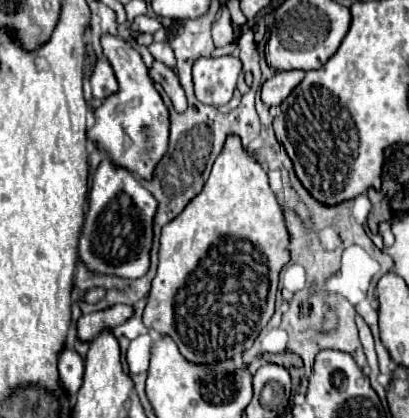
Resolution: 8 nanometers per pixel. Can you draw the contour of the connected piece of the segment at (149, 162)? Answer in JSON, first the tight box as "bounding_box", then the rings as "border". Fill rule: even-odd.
{"bounding_box":[87,35,169,181],"border":[[[103,35],[101,45],[105,57],[109,59],[115,71],[119,91],[107,97],[99,107],[95,107],[93,111],[95,125],[87,129],[87,139],[113,165],[119,165],[151,181],[155,167],[163,159],[169,145],[169,109],[165,107],[161,95],[153,87],[153,81],[147,73],[147,65],[133,47],[129,47],[125,41],[113,35]]]}

